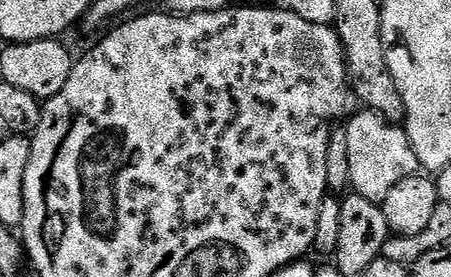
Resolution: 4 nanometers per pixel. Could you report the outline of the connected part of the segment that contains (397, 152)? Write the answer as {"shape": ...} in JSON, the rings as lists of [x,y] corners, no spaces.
{"shape":[[[355,111],[344,124],[348,138],[349,187],[359,196],[381,202],[388,198],[396,182],[404,182],[404,178],[415,175],[420,165],[405,127],[388,123],[378,112],[361,111]]]}

